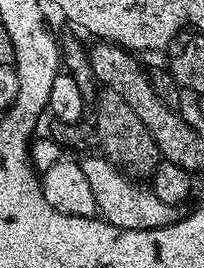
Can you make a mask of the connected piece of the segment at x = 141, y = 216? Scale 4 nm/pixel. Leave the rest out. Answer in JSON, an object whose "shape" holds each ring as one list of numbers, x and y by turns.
{"shape":[[85,155,79,161,82,172,90,184,91,194,94,195,97,213,108,224,118,226,120,229,150,230,161,229,183,219,184,212,179,205,162,201,149,185,126,176,103,155,92,155]]}

